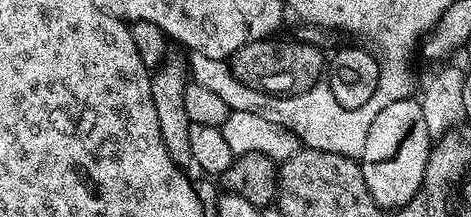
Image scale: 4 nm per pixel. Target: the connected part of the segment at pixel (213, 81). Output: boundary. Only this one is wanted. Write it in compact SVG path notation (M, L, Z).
M192 52L187 58L187 68L192 81L206 87L207 90L214 91L223 102L227 103L230 111L250 112L258 121L263 120L273 126L283 128L295 134L306 148L360 159L364 143L367 142L367 133L378 114L377 110L371 110L370 102L355 108L340 106L329 84L323 80L297 95L279 96L255 90L240 82L230 70L226 60L213 59L205 54Z

